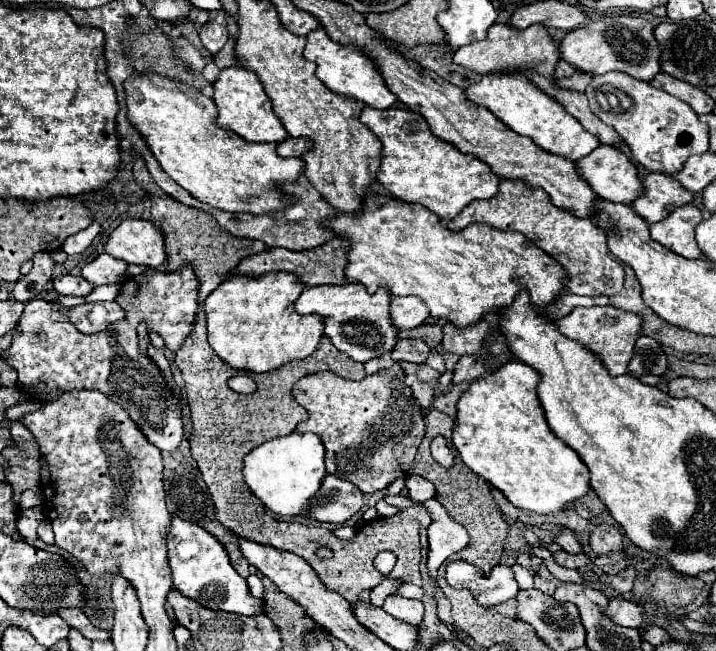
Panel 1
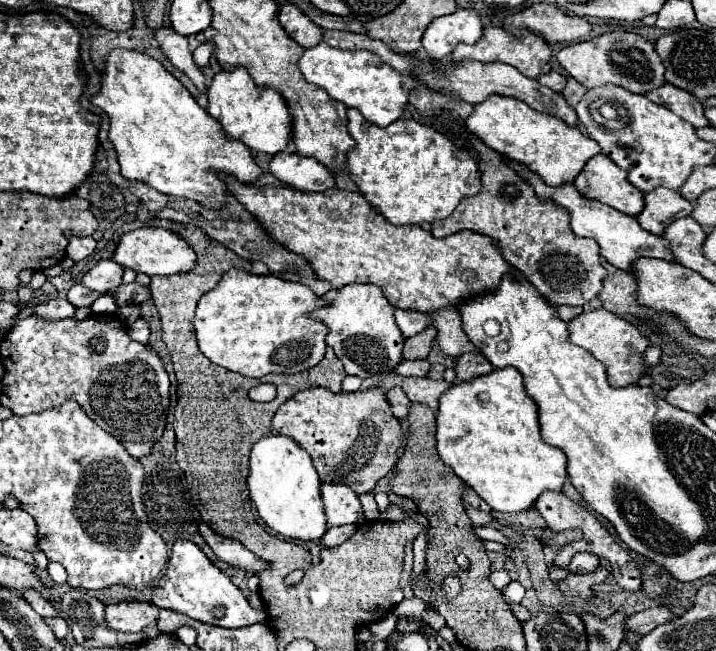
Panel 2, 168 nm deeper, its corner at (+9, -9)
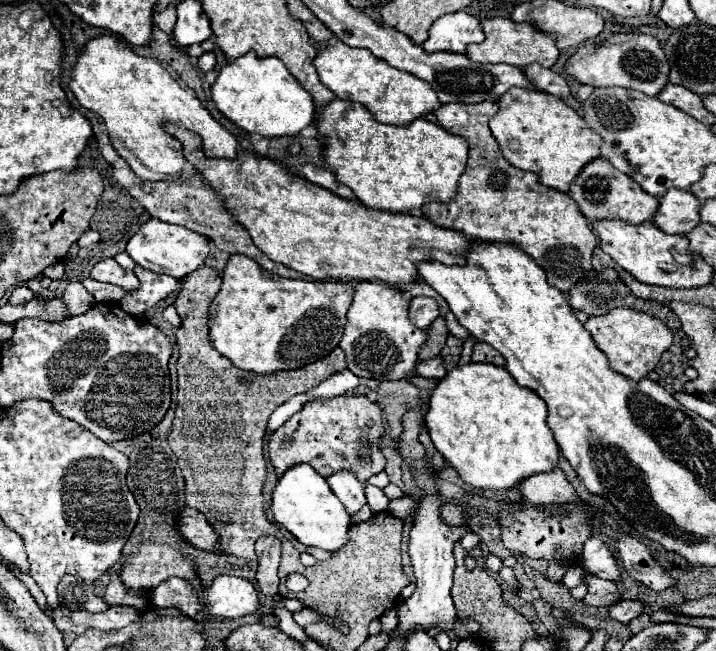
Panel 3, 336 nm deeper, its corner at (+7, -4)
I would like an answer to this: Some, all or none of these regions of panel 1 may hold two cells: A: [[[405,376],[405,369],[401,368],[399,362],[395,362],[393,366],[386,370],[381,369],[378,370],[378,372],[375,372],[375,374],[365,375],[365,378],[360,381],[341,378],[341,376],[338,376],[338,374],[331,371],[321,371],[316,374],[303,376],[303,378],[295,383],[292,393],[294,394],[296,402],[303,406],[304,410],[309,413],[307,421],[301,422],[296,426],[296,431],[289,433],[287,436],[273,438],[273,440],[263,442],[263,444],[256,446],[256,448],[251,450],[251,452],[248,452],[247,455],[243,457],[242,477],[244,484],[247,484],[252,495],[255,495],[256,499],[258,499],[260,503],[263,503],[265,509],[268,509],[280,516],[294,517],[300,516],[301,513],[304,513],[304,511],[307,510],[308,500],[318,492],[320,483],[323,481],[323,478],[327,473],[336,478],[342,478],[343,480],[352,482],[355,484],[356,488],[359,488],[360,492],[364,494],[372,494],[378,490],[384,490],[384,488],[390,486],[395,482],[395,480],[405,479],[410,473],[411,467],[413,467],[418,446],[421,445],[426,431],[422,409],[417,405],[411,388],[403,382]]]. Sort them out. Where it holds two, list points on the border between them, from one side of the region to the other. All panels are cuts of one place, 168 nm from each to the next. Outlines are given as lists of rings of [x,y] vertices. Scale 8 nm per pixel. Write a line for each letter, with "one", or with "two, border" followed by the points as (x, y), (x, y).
A: two, border (296, 431), (311, 432), (322, 441), (325, 450), (323, 461), (327, 472)

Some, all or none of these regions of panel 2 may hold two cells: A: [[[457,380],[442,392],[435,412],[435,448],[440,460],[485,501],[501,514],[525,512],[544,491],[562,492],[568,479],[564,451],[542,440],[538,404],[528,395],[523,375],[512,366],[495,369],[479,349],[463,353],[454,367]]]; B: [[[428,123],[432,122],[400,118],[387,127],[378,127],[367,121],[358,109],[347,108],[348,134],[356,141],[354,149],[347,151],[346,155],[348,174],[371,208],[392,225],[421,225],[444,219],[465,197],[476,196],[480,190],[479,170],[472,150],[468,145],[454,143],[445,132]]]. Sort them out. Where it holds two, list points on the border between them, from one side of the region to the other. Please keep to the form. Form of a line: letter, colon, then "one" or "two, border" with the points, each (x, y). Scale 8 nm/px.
A: two, border (494, 368), (486, 374), (480, 374), (468, 380), (456, 381)
B: one

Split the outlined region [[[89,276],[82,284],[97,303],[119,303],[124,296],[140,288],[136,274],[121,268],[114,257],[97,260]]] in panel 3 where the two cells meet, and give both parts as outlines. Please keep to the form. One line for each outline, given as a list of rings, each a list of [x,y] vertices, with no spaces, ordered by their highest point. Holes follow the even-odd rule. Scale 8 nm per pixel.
[[[114,257],[97,260],[96,264],[91,267],[89,276],[97,282],[110,283],[127,288],[127,290],[135,291],[140,288],[140,281],[136,274],[121,268]]]
[[[91,277],[83,280],[82,284],[88,290],[88,293],[95,298],[97,303],[119,303],[124,296],[132,292],[132,290],[127,290],[127,288],[110,283],[97,282],[97,280]]]

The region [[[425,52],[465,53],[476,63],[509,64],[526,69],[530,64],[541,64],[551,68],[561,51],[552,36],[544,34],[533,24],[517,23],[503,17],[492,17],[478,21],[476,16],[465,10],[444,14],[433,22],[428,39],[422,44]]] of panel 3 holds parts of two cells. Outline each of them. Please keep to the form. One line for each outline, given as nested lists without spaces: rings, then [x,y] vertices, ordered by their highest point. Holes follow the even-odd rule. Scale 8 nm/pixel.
[[[465,10],[444,14],[433,22],[428,39],[422,44],[425,52],[465,53],[467,46],[481,43],[485,34],[481,21]]]
[[[492,17],[481,21],[481,27],[485,34],[485,40],[481,43],[470,44],[465,52],[468,59],[474,60],[476,63],[504,63],[521,69],[526,69],[530,64],[537,63],[551,68],[561,53],[554,38],[544,34],[533,24],[517,23],[503,17]]]

